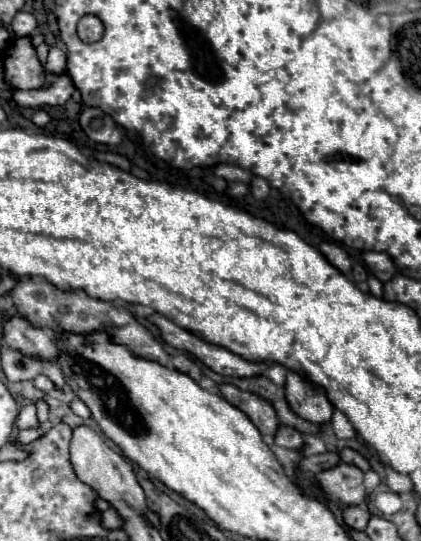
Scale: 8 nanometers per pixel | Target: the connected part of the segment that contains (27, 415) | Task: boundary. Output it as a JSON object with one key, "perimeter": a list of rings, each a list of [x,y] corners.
{"perimeter":[[[28,403],[26,407],[22,407],[22,411],[16,419],[16,425],[18,425],[18,429],[28,429],[28,427],[34,427],[36,423],[38,423],[36,407],[34,407],[34,403]]]}

